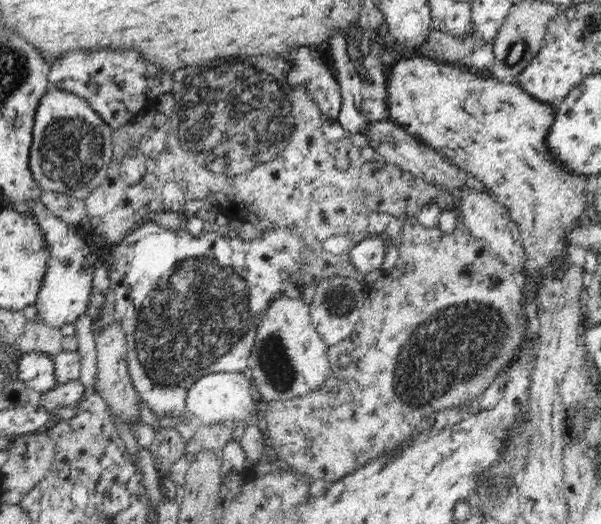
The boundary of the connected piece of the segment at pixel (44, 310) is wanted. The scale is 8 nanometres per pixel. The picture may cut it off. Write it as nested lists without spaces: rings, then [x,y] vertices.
[[[42,199],[27,200],[21,208],[39,223],[45,233],[50,254],[47,272],[35,302],[36,316],[48,326],[61,331],[67,327],[79,326],[86,318],[94,279],[93,266],[96,259],[92,255],[92,249],[85,241],[81,229],[72,227],[55,216]]]

